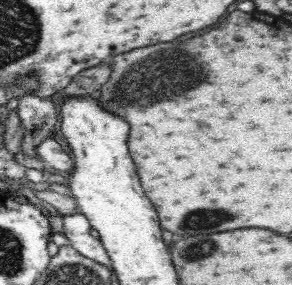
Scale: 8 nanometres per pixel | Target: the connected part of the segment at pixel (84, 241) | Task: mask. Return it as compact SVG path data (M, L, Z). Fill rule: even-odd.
M72 215L63 216L63 234L68 238L69 244L77 249L78 252L82 253L86 258L91 258L94 262L99 262L104 266L110 267L110 257L99 238L92 236L91 224L88 220L77 218L75 219Z

